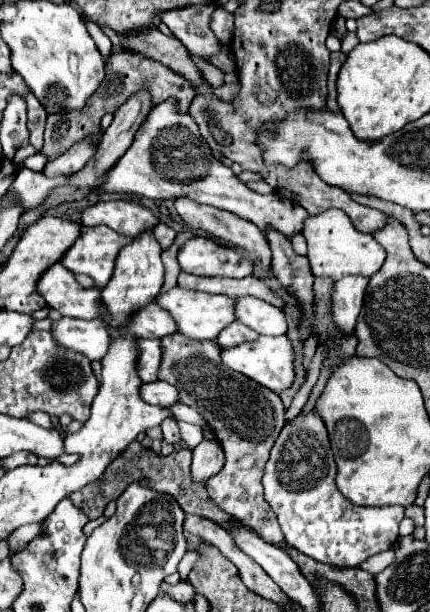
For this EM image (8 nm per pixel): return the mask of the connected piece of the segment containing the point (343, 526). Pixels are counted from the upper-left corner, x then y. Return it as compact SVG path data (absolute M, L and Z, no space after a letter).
M313 412L309 416L297 416L281 430L267 460L263 476L265 500L277 514L279 526L291 546L317 562L353 568L369 556L389 550L397 542L397 528L405 508L353 506L335 490L335 474L337 466L323 422L319 422L319 416Z

